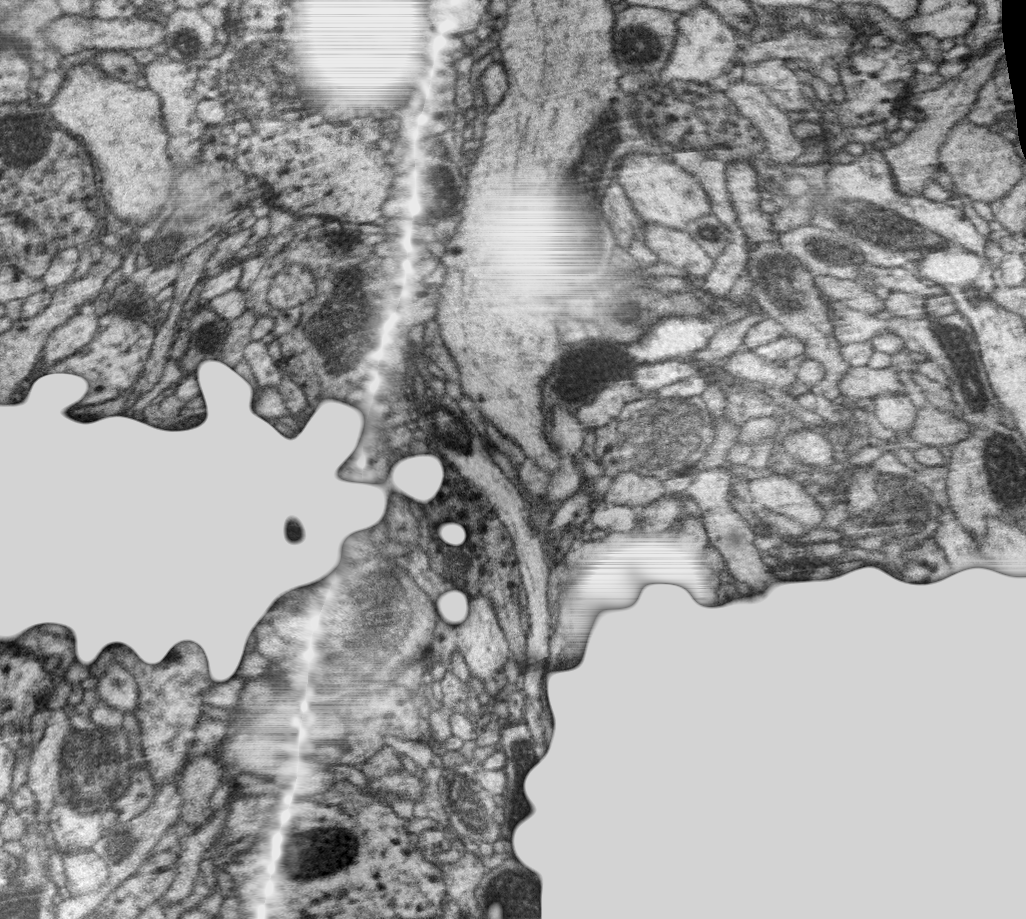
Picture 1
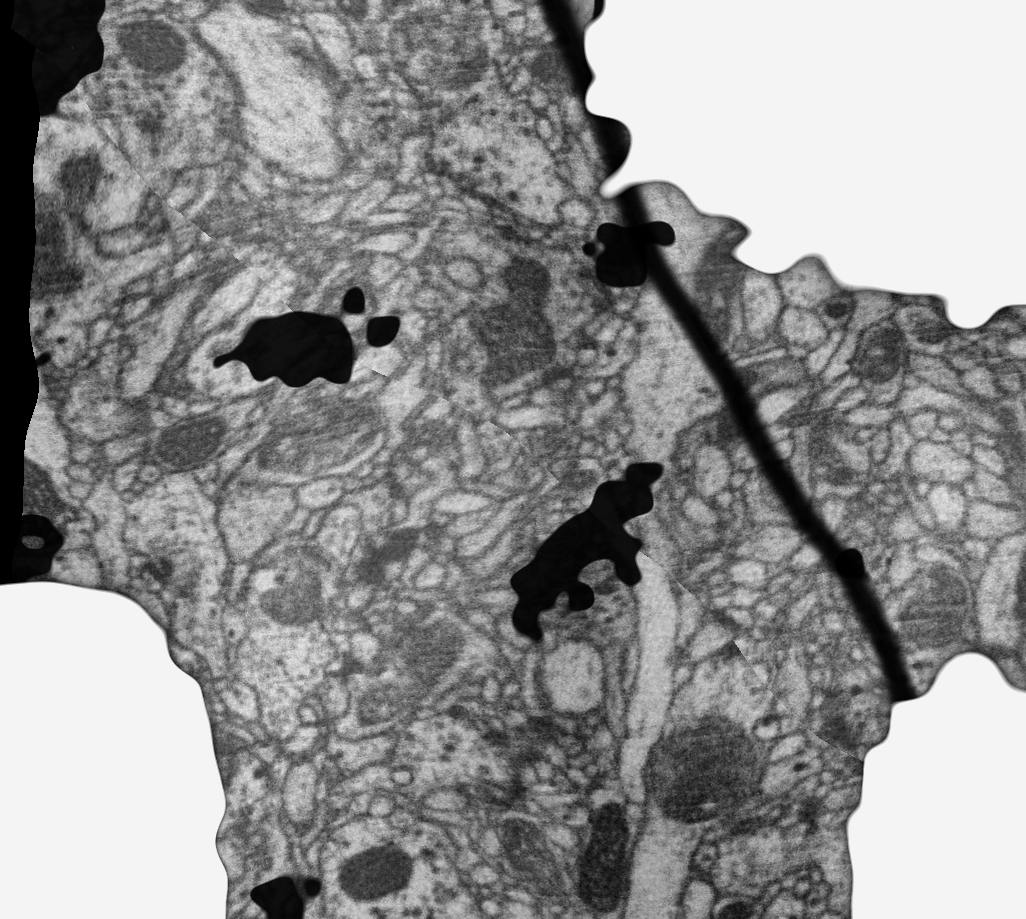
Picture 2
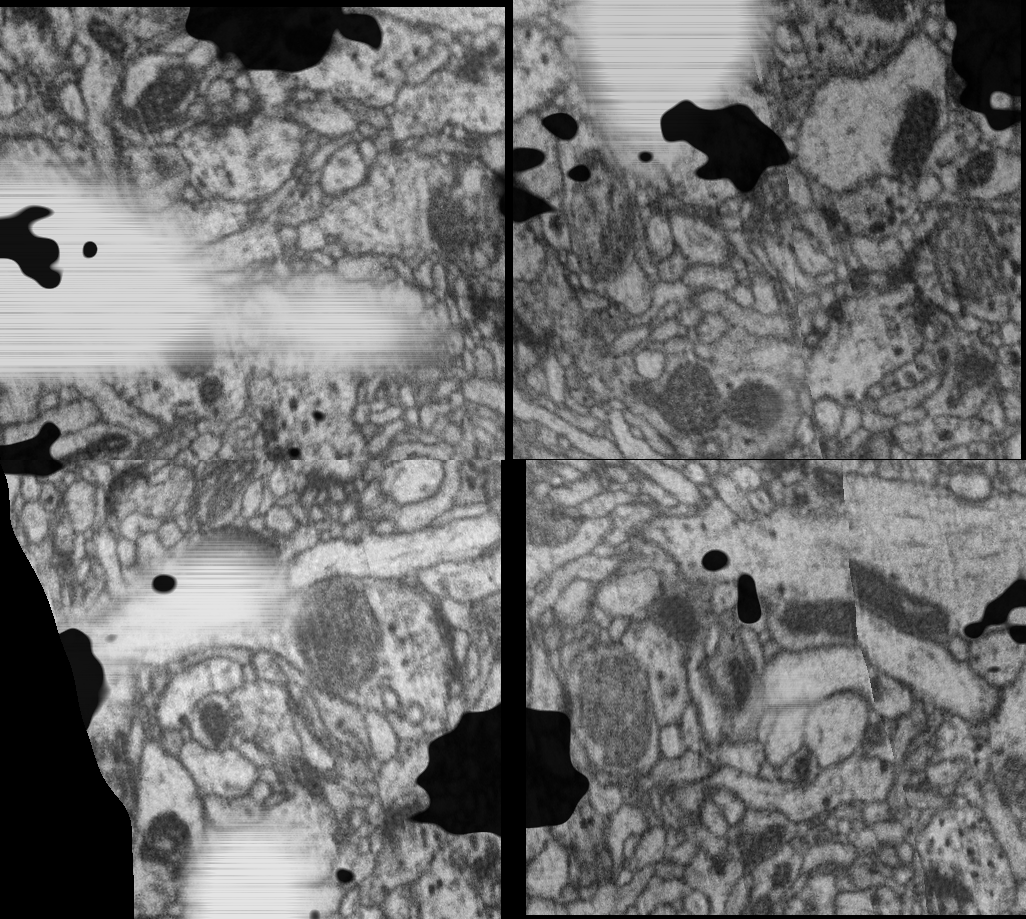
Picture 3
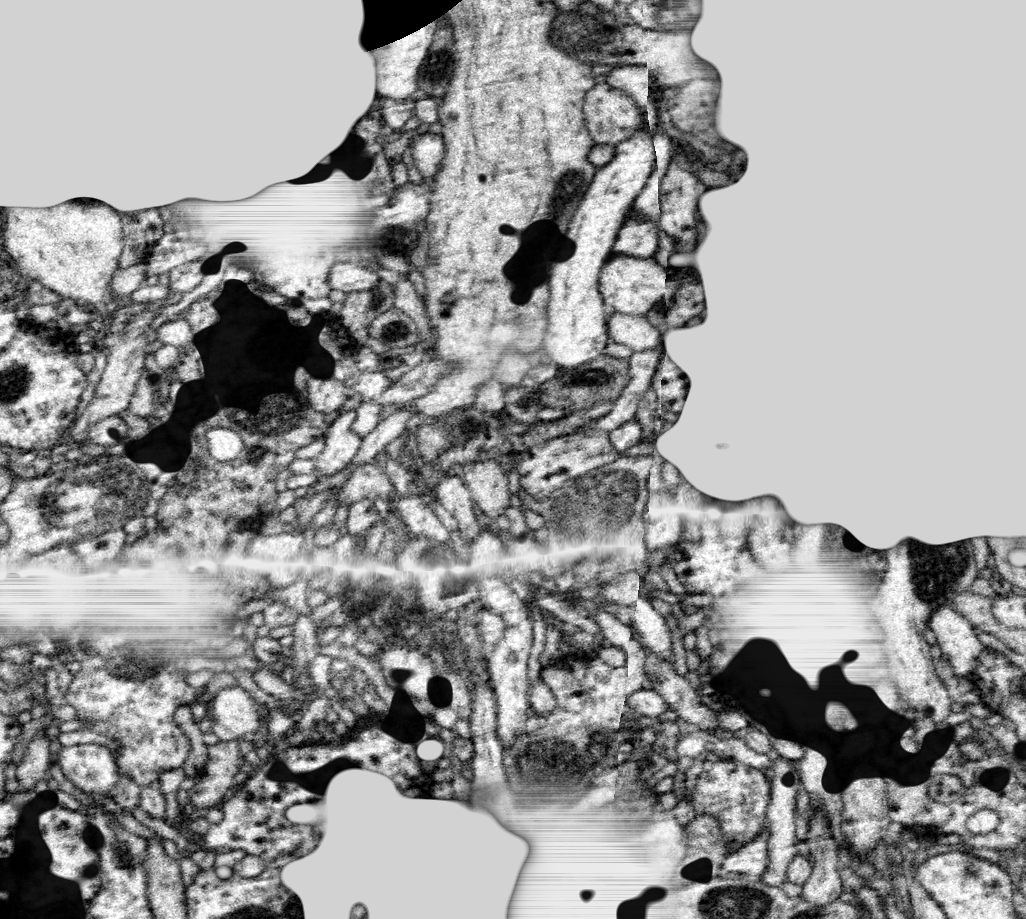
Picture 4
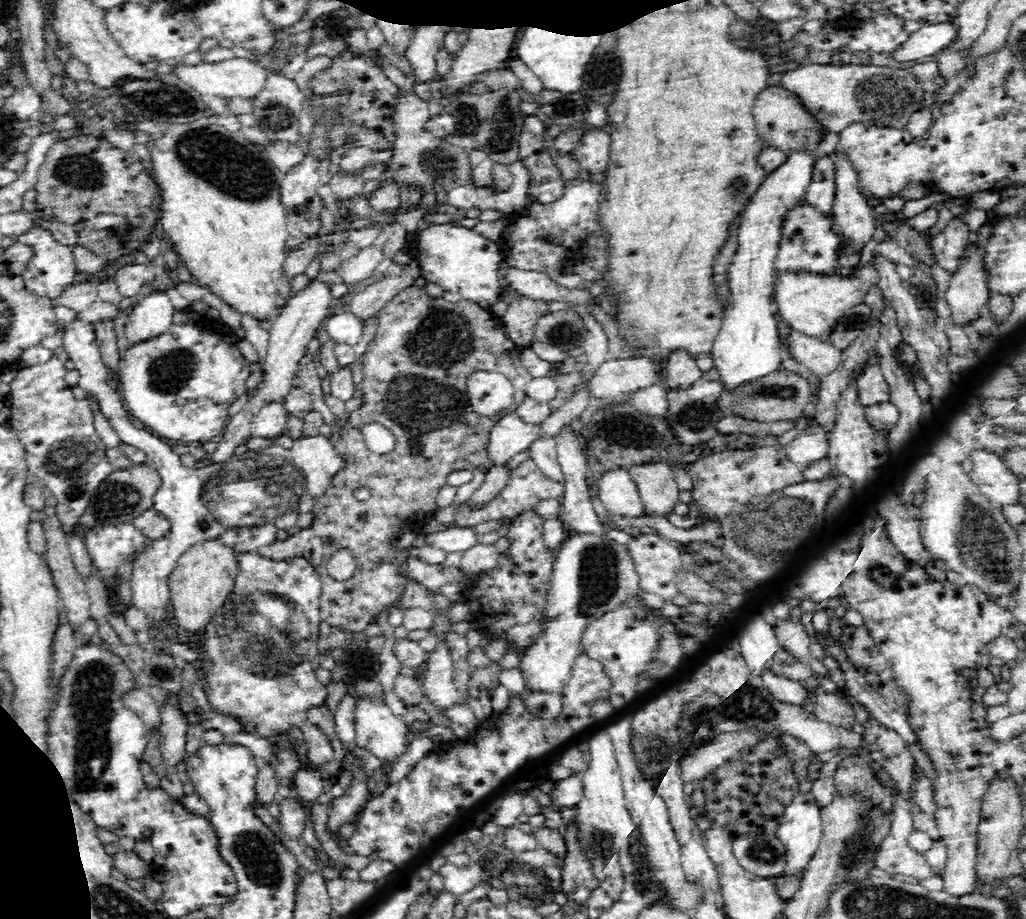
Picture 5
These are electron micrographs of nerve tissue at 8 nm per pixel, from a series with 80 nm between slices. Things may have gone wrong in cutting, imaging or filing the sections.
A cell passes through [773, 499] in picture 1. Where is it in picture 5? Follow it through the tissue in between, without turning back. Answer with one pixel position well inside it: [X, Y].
[903, 526]

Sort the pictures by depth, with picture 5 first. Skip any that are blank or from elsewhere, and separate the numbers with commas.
5, 4, 3, 2, 1

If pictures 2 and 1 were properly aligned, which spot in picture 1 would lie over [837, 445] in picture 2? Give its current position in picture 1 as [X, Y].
[763, 374]

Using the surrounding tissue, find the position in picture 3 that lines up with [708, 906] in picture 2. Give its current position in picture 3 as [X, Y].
[214, 684]

